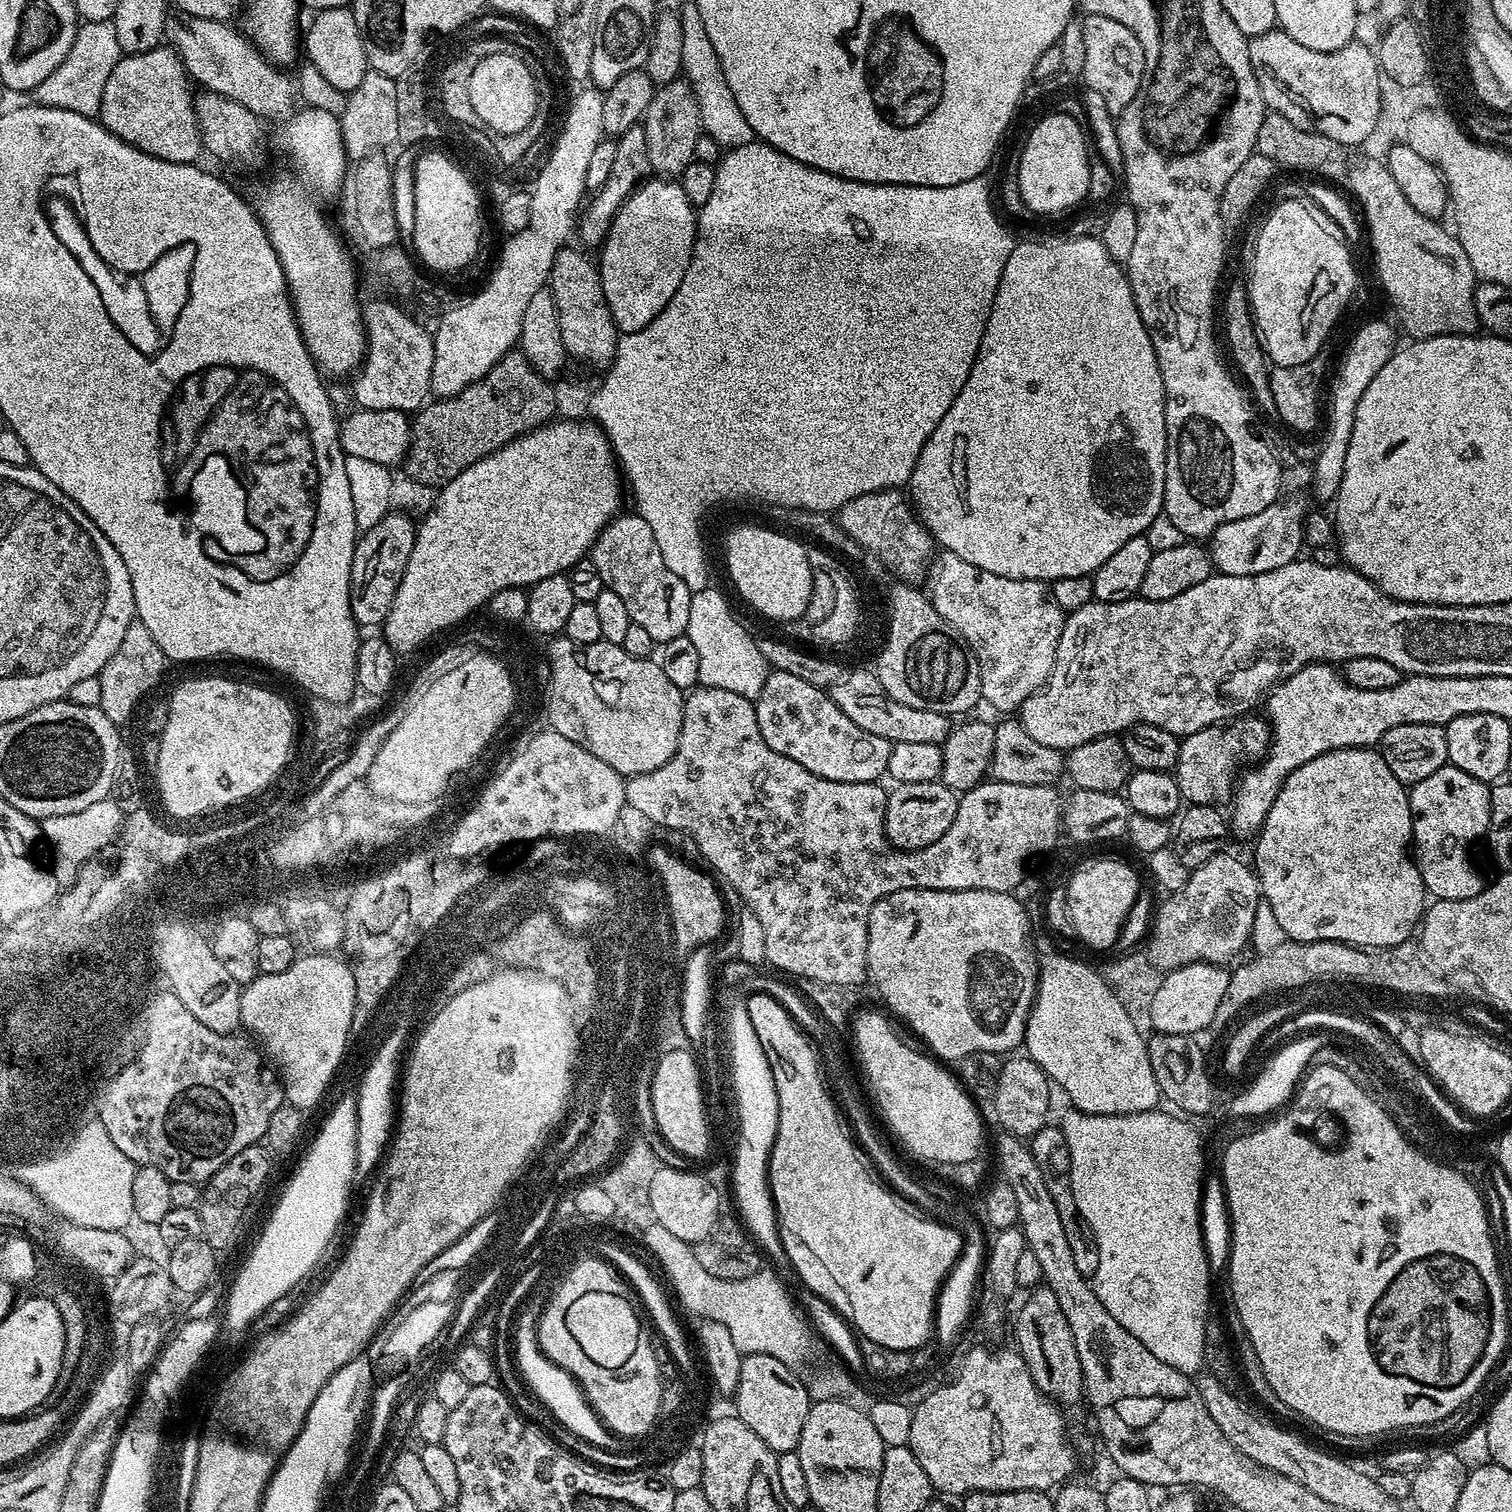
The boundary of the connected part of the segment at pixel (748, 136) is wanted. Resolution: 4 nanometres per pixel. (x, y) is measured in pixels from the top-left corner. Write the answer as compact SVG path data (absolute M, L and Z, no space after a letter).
M695 7L681 10L680 21L683 24L682 54L680 55L681 71L692 87L699 104L699 118L703 133L709 135L722 148L737 148L748 145L755 139L749 122L743 117L742 110L738 110L738 104L734 94L726 86L726 78L722 72L718 56L714 54L714 46L706 35L705 27L702 24L701 15Z

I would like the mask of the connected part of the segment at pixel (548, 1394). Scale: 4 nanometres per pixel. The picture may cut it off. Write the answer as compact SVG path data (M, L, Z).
M540 1310L524 1312L521 1316L519 1313L519 1327L514 1332L514 1347L516 1350L516 1362L520 1365L520 1373L524 1375L524 1379L528 1381L533 1392L538 1394L540 1401L550 1409L555 1420L562 1422L562 1426L574 1430L574 1434L586 1438L586 1442L594 1442L594 1446L602 1446L613 1450L619 1449L622 1438L612 1433L609 1429L600 1430L598 1420L596 1420L596 1416L592 1412L592 1406L590 1406L588 1388L582 1386L580 1376L576 1375L573 1370L556 1370L544 1358L540 1358L542 1352L538 1350L538 1344L536 1344L536 1326L541 1322L542 1311Z

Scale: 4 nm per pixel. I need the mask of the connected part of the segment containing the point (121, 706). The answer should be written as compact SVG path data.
M139 618L133 620L131 626L126 630L126 638L118 645L118 650L106 662L106 666L100 671L99 677L102 682L102 698L100 708L117 726L124 726L124 723L136 712L140 699L159 682L164 676L164 664L166 657L162 646L154 642L154 634L146 630L146 626Z

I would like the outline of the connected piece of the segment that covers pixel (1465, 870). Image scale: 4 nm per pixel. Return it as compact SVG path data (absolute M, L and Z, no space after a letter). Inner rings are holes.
M1445 766L1442 770L1434 770L1430 778L1422 778L1422 782L1411 785L1408 793L1410 810L1412 811L1412 842L1416 868L1422 874L1425 889L1438 900L1465 900L1474 898L1483 888L1485 881L1480 881L1480 872L1472 865L1472 856L1468 851L1476 839L1483 837L1490 822L1491 787L1478 778L1470 778L1466 770L1458 770Z

